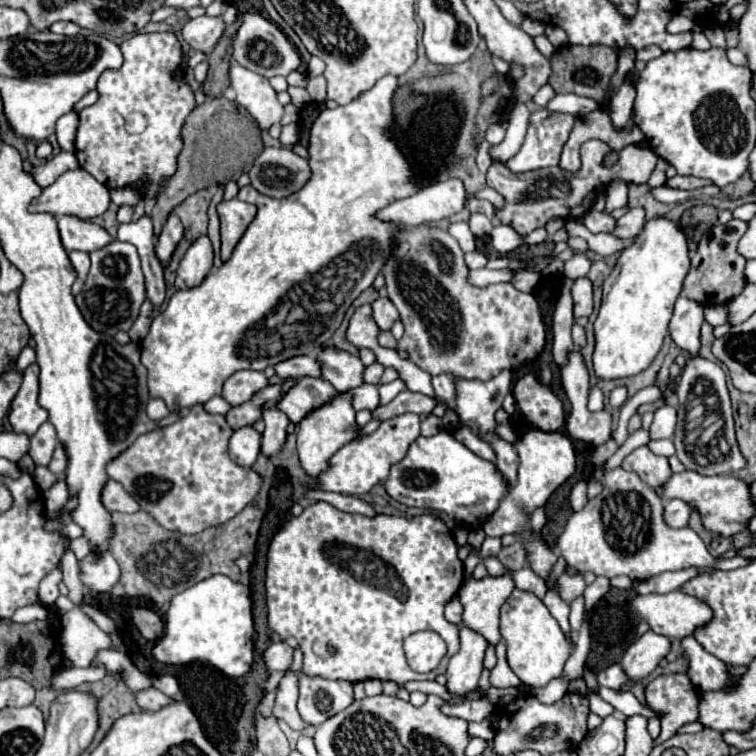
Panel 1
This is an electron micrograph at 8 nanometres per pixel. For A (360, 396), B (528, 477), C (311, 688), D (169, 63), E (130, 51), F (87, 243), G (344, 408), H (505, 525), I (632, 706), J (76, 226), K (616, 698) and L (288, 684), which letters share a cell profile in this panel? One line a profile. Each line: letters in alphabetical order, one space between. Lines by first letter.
A
B H
C
D E
F J
G
I K
L

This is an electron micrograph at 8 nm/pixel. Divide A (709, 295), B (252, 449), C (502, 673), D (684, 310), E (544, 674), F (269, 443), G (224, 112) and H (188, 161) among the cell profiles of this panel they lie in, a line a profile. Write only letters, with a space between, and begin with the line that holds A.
A
B
C
D
E
F
G H

